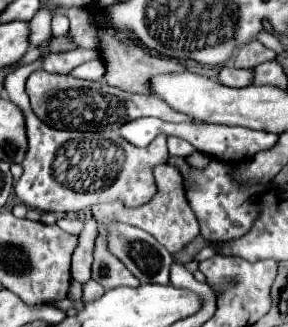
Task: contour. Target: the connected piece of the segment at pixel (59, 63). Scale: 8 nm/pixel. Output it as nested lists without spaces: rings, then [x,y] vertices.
[[[73,49],[67,53],[53,53],[43,61],[43,69],[51,73],[69,73],[73,67],[91,59],[101,59],[101,53],[97,49]]]

